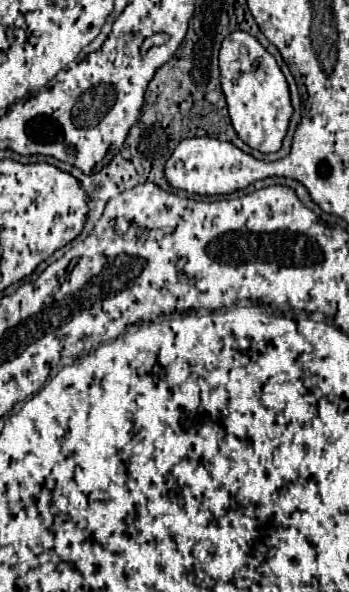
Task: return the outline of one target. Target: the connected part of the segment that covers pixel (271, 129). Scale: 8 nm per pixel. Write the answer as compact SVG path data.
M231 32L219 52L221 86L229 106L229 118L237 136L253 150L263 154L277 152L281 148L283 136L287 134L289 118L293 114L289 88L283 72L279 70L275 58L247 32Z

